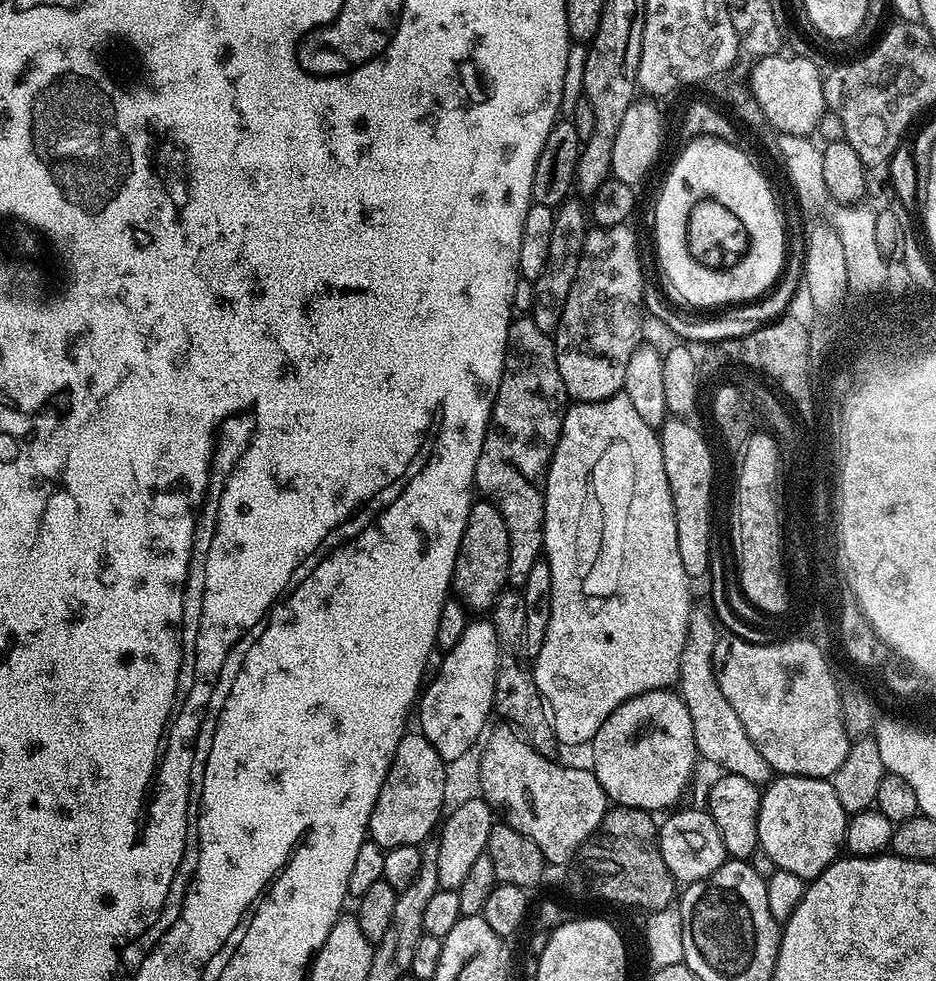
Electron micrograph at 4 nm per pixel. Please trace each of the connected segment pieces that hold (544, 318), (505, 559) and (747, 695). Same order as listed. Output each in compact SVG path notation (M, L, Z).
M569 198L555 209L554 231L550 233L550 254L546 258L546 270L532 285L534 302L530 313L534 326L538 330L555 333L558 322L562 318L562 310L566 306L566 298L570 298L570 290L574 286L574 278L578 274L580 255L584 249L584 239L590 227L590 216L586 204L575 198Z
M477 499L466 518L466 530L462 530L462 542L458 546L458 554L452 571L452 588L465 608L491 609L509 583L509 562L510 538L506 534L506 522L502 514L492 505L491 500Z
M720 634L717 635L716 645L714 646L714 674L716 675L718 686L726 694L727 701L730 702L731 706L734 706L734 711L738 714L739 721L742 722L743 729L746 730L750 742L754 742L754 746L758 746L758 754L762 754L762 758L766 758L766 762L772 768L773 773L786 776L832 778L839 767L847 760L850 741L844 725L843 699L842 694L840 694L841 685L834 678L829 678L827 672L825 672L824 662L820 658L820 653L811 644L786 644L782 641L780 647L764 648L761 644L746 642L742 638L731 634Z

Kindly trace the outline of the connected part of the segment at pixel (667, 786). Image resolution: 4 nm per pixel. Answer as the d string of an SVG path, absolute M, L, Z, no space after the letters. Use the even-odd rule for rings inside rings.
M659 688L643 692L619 704L602 722L598 734L591 741L594 748L592 771L596 773L602 790L613 805L622 808L640 808L643 812L659 813L659 808L671 809L676 799L688 788L692 771L698 763L694 738L694 722L690 718L686 702L679 691Z

